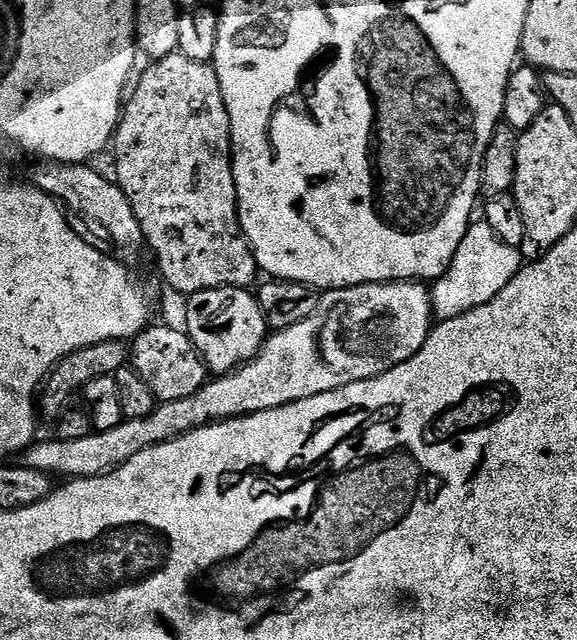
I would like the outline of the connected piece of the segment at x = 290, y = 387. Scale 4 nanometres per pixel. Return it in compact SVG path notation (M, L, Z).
M415 280L384 281L376 285L327 289L319 296L316 311L312 311L308 319L287 329L271 332L262 344L261 351L253 359L239 369L207 380L206 384L200 387L200 391L196 391L196 395L188 395L188 399L155 404L152 415L144 415L144 419L124 419L120 427L112 427L112 431L99 433L91 431L84 435L84 439L35 440L24 454L24 463L29 469L44 471L58 479L99 477L128 463L132 455L140 455L140 451L165 441L175 441L177 437L191 433L193 429L228 421L231 417L246 417L250 413L268 411L281 405L296 403L300 399L308 399L312 395L320 395L324 391L336 391L336 387L348 387L348 383L379 377L392 367L412 359L412 355L416 355L416 351L420 351L420 347L424 347L424 343L429 339L431 328L436 321L430 292L425 284Z

